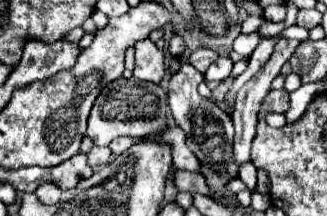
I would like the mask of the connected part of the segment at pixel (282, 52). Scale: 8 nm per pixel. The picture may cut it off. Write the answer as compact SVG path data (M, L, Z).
M280 38L270 60L262 66L262 70L248 82L244 84L244 88L238 92L238 98L236 98L236 110L232 114L232 122L234 122L234 130L236 130L236 136L234 136L234 160L238 166L244 166L246 162L250 162L250 148L252 148L252 140L254 140L254 132L256 132L256 120L258 120L258 110L260 110L260 104L264 102L266 94L270 92L270 84L272 80L280 74L280 68L286 60L290 60L290 56L294 54L294 50L298 48L298 40L290 40L290 38Z

